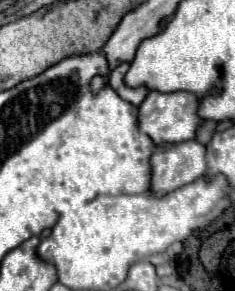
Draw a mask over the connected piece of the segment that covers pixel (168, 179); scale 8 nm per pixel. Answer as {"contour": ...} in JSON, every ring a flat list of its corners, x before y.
{"contour":[[188,140,180,144,164,144,154,150,150,158,152,180,150,180,150,194,162,198,188,182,194,182,206,172,204,160,204,146]]}

